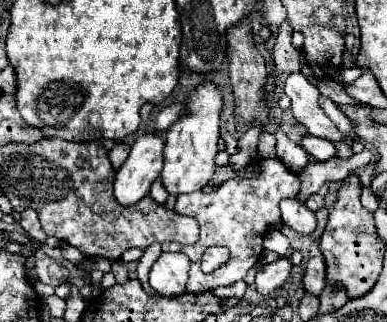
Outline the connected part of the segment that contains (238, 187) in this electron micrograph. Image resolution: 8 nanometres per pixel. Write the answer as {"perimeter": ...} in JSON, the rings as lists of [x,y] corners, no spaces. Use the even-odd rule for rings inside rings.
{"perimeter":[[[261,159],[259,171],[251,179],[229,179],[225,181],[217,191],[211,195],[197,193],[197,195],[181,195],[177,197],[175,211],[181,215],[191,215],[199,221],[201,237],[195,245],[177,245],[177,243],[165,243],[161,245],[163,251],[177,251],[185,253],[191,261],[189,281],[187,281],[187,293],[203,293],[211,291],[215,287],[225,287],[241,281],[247,271],[257,263],[261,251],[263,251],[263,237],[265,233],[281,221],[279,203],[283,199],[295,199],[301,189],[301,179],[297,173],[289,171],[279,159]],[[211,245],[223,245],[231,251],[231,259],[227,265],[219,267],[211,275],[205,275],[201,271],[201,255]]]}

